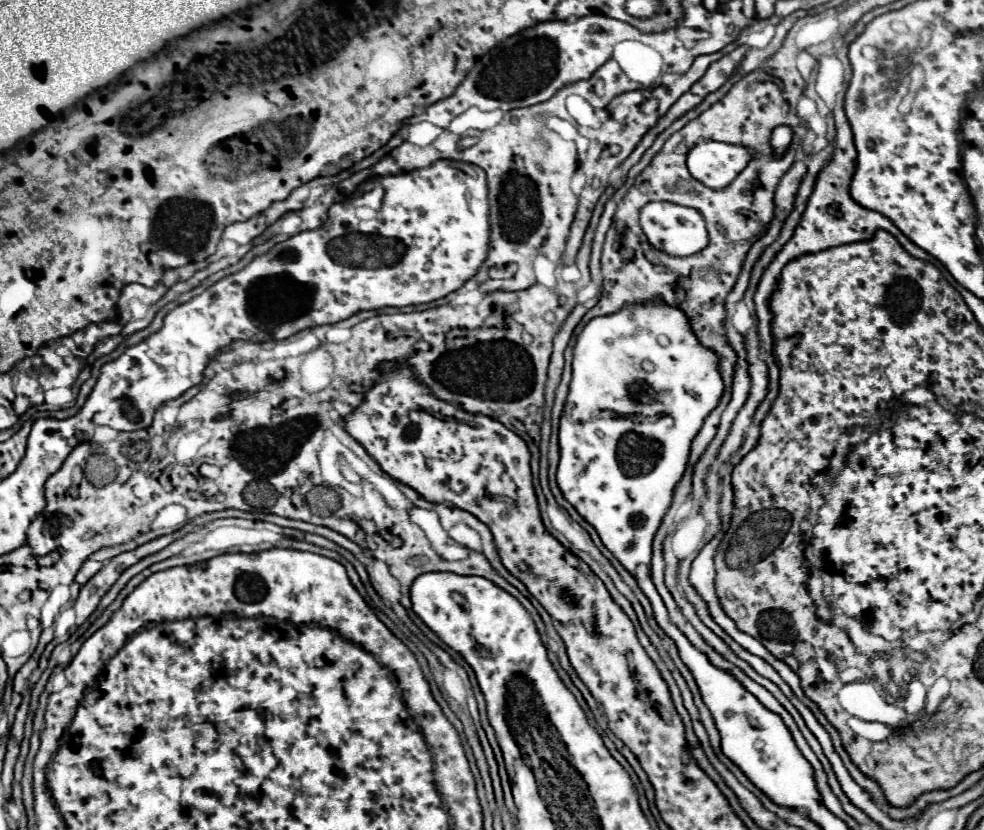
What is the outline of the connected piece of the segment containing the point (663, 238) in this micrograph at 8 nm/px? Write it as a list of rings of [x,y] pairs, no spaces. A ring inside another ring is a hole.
[[[668,201],[646,203],[640,209],[640,227],[642,227],[644,235],[648,237],[648,241],[658,251],[664,251],[666,255],[672,255],[672,257],[688,257],[688,255],[702,251],[708,245],[708,233],[706,233],[702,215],[696,209],[682,207],[676,203],[668,203]],[[664,219],[668,219],[668,221],[664,221]]]

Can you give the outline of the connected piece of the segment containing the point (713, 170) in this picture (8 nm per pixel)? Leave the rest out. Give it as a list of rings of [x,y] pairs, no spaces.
[[[702,141],[688,153],[688,171],[694,179],[710,189],[728,187],[734,177],[746,167],[750,159],[748,149],[718,141]]]

